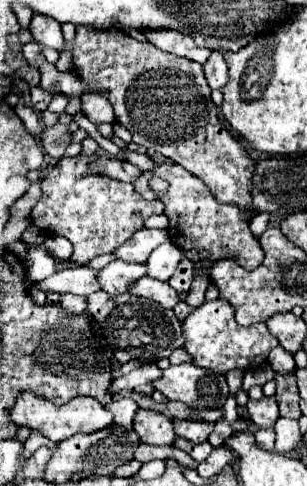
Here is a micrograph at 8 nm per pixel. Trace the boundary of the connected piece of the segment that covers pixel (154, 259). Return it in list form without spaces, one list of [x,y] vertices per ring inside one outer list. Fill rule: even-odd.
[[[165,241],[149,255],[147,275],[153,279],[159,279],[159,281],[169,281],[169,277],[177,269],[181,257],[183,257],[183,251],[179,251],[179,247],[175,247],[171,241]]]

